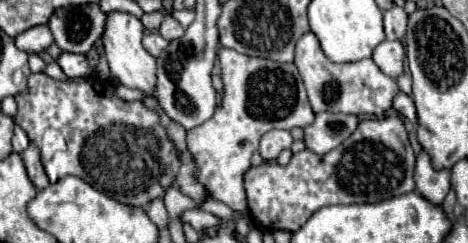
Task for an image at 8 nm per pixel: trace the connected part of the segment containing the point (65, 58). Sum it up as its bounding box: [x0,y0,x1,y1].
[56,53,90,77]

